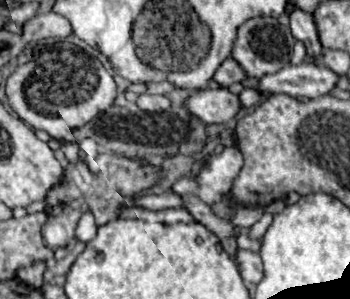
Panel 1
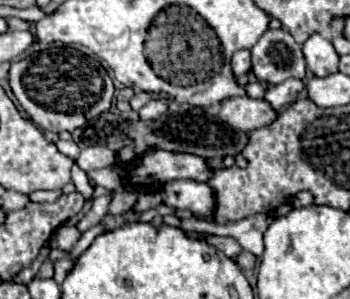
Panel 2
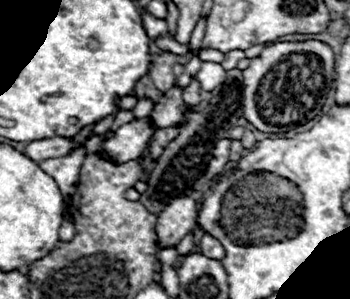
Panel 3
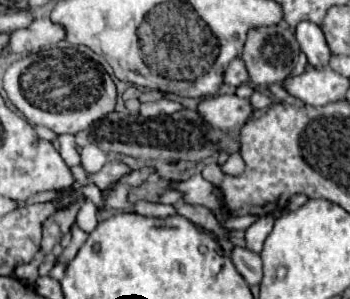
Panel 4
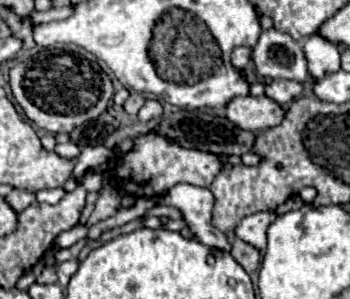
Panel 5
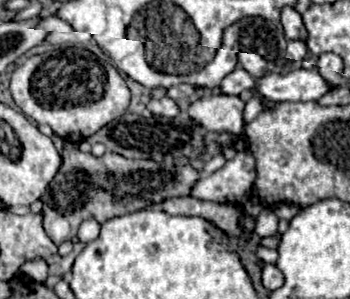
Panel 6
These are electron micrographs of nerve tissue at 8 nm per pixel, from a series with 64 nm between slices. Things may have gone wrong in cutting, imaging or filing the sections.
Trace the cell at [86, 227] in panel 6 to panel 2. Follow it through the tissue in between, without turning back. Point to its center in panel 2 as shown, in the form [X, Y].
[81, 179]

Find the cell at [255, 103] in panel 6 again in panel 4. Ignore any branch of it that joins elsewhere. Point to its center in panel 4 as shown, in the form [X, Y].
[259, 102]

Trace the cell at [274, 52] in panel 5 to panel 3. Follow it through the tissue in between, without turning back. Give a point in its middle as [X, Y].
[204, 285]

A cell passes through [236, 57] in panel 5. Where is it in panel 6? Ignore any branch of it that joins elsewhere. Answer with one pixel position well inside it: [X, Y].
[234, 85]

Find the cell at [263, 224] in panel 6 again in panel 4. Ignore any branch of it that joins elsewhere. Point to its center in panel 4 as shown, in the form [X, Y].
[244, 223]

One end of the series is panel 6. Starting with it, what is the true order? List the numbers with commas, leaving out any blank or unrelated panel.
6, 1, 4, 3, 2, 5

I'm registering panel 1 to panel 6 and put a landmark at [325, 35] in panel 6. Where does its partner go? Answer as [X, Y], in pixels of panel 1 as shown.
[331, 31]

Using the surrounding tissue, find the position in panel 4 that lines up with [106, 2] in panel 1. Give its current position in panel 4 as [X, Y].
[109, 7]

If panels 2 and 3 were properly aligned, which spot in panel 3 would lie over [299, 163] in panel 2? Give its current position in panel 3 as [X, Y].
[98, 248]

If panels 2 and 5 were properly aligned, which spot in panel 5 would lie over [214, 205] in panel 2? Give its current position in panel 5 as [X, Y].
[215, 204]

